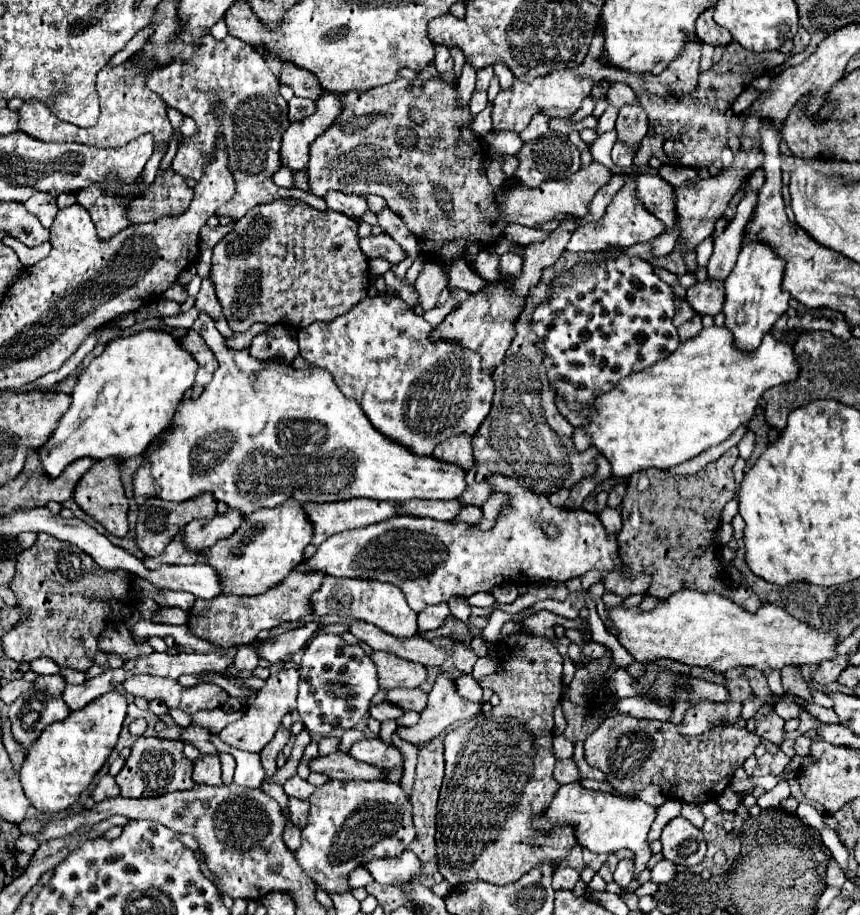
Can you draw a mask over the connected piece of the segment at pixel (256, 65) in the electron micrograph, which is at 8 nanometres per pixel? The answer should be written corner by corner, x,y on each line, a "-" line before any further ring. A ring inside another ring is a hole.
205,32
205,44
197,48
193,64
177,60
169,64
169,68
165,66
153,70
147,76
147,86
157,92
167,106
191,116
197,124
197,134
185,137
183,146
177,150
173,160
175,172
198,182
215,148
217,134
223,132
227,136
229,170
233,172
237,192
225,206
217,210
217,216
231,216
239,220
257,204
273,202
281,196
293,194
291,190
283,190
273,182
273,174
281,168
281,136
291,122
287,118
287,102
279,94
279,80
257,48
249,48
249,44
237,40
235,36
215,40
211,32
-
215,100
223,100
227,104
227,114
223,120
219,120
219,126
211,112
211,104

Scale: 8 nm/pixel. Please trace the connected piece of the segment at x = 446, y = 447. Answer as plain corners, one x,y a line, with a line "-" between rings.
451,436
449,440
443,440
433,450
433,456
443,462
459,464
461,468
469,470
473,464
473,448
471,448
471,436

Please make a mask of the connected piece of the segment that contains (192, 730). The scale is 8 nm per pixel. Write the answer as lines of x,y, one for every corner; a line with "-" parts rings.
191,724
183,730
183,736
181,736
183,742
191,742
193,746
199,748
201,754
217,754
215,746
209,742
209,732
207,728
199,726
199,724

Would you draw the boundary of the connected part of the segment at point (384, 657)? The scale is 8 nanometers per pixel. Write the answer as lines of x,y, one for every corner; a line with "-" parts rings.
373,652
371,660
379,670
379,684
383,690
391,688
417,688
427,680
427,668
403,660
389,652

